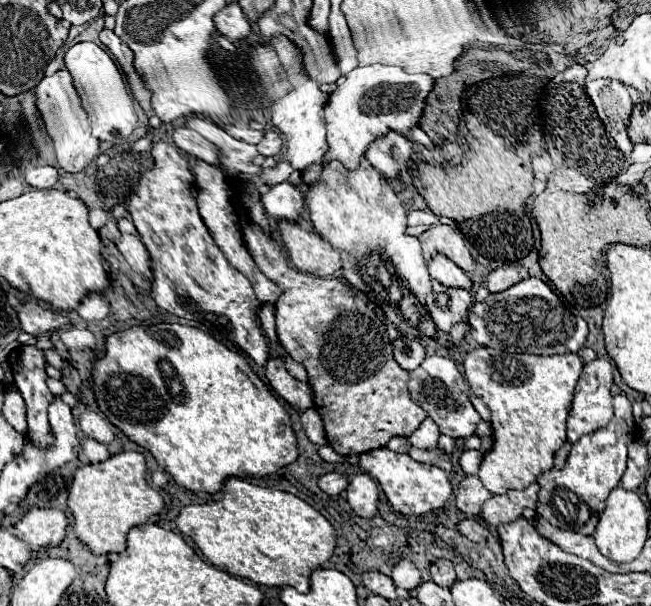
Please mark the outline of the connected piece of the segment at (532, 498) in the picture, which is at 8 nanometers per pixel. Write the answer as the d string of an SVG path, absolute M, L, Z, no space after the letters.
M533 482L525 490L509 490L501 496L493 496L483 504L483 520L491 526L499 526L503 522L513 522L521 518L523 508L535 508L537 504L539 484Z

